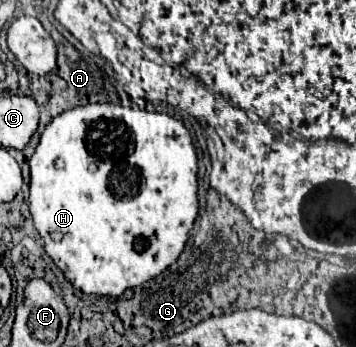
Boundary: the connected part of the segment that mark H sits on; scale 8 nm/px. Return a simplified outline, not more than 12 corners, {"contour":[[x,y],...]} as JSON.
{"contour":[[88,103],[46,125],[30,215],[54,265],[118,297],[182,253],[182,121]]}

